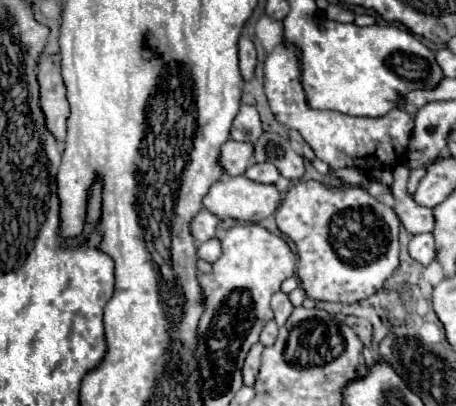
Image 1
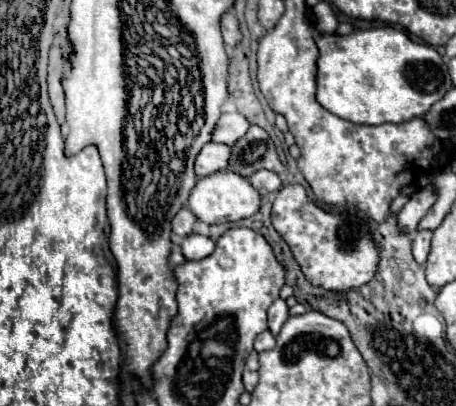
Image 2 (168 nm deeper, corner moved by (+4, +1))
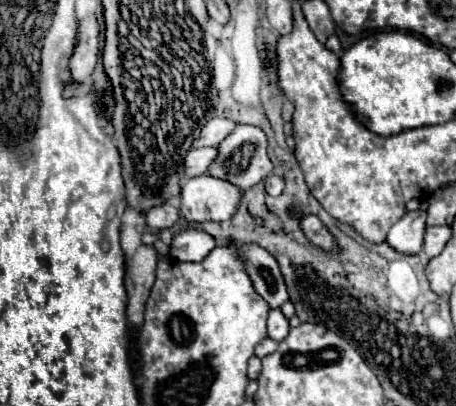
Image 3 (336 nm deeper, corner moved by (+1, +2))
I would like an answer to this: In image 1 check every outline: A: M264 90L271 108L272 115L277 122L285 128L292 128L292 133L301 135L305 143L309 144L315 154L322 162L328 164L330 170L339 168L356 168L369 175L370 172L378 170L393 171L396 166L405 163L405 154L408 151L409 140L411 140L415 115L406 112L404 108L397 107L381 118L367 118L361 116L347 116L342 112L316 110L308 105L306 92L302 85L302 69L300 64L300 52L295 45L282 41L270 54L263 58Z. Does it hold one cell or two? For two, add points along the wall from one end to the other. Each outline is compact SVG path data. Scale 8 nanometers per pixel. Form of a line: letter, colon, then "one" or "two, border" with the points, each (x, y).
A: one

